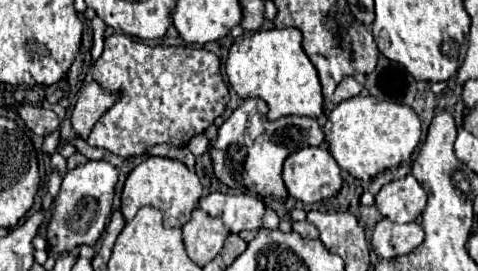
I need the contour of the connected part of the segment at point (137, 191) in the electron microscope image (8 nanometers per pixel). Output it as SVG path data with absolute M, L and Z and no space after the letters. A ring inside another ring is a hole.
M149 156L139 166L133 168L123 186L121 196L121 212L123 218L129 222L141 206L153 206L165 216L167 228L181 228L191 218L195 202L201 198L201 182L193 170L189 170L183 162L163 158L163 156ZM181 218L181 224L179 224Z

